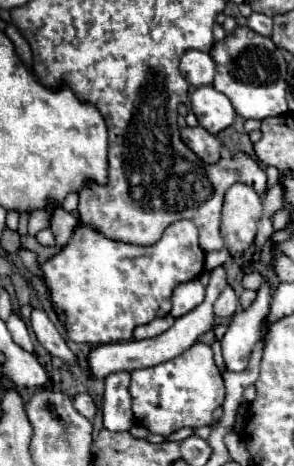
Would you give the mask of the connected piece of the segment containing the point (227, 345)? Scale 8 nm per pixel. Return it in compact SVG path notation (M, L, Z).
M267 283L257 291L255 303L233 317L227 327L225 337L221 339L223 359L227 371L245 371L253 345L261 339L261 321L265 321L265 313L269 313L269 297L271 289Z

